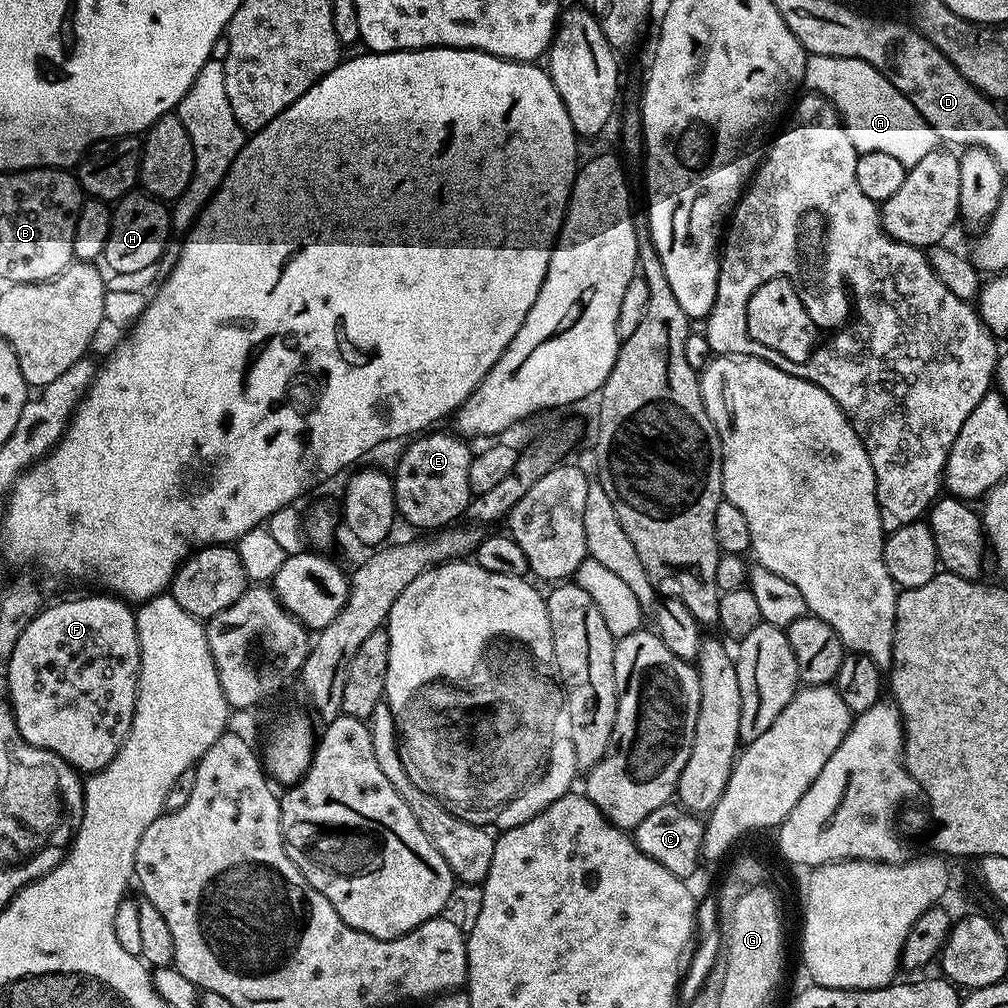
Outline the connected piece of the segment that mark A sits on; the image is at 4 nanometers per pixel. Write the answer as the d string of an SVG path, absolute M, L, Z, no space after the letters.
M809 55L804 84L812 87L809 89L815 95L826 97L840 113L840 119L851 134L857 153L890 154L910 169L922 162L926 154L937 151L938 137L934 129L881 72L874 70L874 66L858 58Z

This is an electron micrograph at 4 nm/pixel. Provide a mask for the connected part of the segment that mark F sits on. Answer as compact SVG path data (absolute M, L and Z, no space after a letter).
M103 594L104 596L80 596L77 600L60 600L57 604L41 607L40 611L28 621L28 625L22 630L18 642L14 642L14 650L6 657L8 664L8 697L7 703L12 709L18 730L30 746L38 746L42 750L50 750L58 754L81 774L101 772L104 767L118 754L126 734L130 734L130 726L136 709L136 691L138 690L138 678L140 677L140 643L138 642L138 626L136 625L136 613L131 603L125 602L115 594Z

